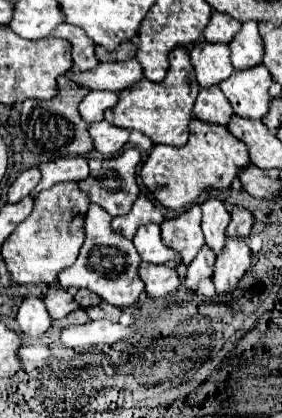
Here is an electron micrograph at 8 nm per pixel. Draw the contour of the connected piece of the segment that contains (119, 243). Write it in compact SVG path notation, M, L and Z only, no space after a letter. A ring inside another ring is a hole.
M95 203L89 205L83 231L85 231L85 241L81 245L79 257L71 267L67 267L59 273L59 279L57 279L59 285L63 289L71 289L71 287L89 289L91 293L99 295L103 301L107 301L115 307L133 305L137 301L137 297L141 295L141 291L145 291L145 283L141 281L141 277L137 273L139 265L141 265L141 257L139 257L135 245L127 237L121 237L121 233L115 233L111 229L111 215Z

